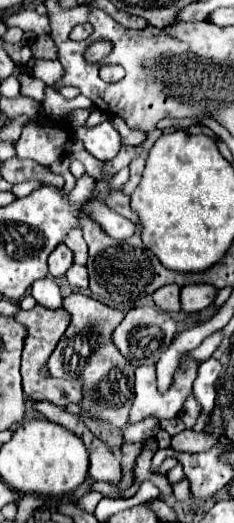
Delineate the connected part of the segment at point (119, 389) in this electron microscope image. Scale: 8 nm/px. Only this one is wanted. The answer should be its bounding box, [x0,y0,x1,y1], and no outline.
[47,294,133,428]

